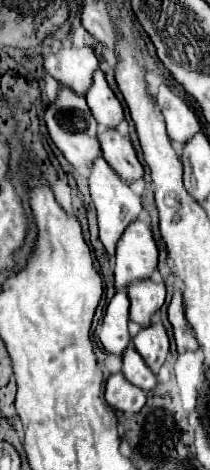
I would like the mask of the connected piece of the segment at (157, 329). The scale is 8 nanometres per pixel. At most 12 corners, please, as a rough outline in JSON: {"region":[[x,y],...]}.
{"region":[[151,322],[133,338],[135,350],[157,374],[169,354],[163,324]]}

